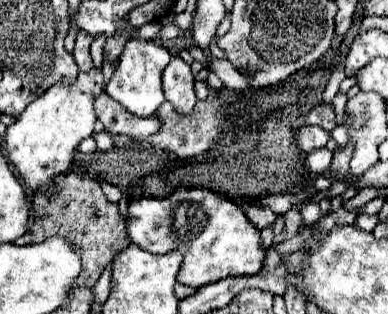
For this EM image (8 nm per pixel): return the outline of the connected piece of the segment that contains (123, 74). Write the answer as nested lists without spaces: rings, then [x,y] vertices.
[[[129,39],[119,57],[117,69],[111,81],[107,83],[105,93],[113,97],[117,103],[125,105],[129,113],[137,117],[151,117],[157,111],[157,107],[165,101],[163,89],[161,89],[161,73],[167,67],[169,59],[171,59],[171,53],[165,47],[153,41],[145,41],[145,39]]]

